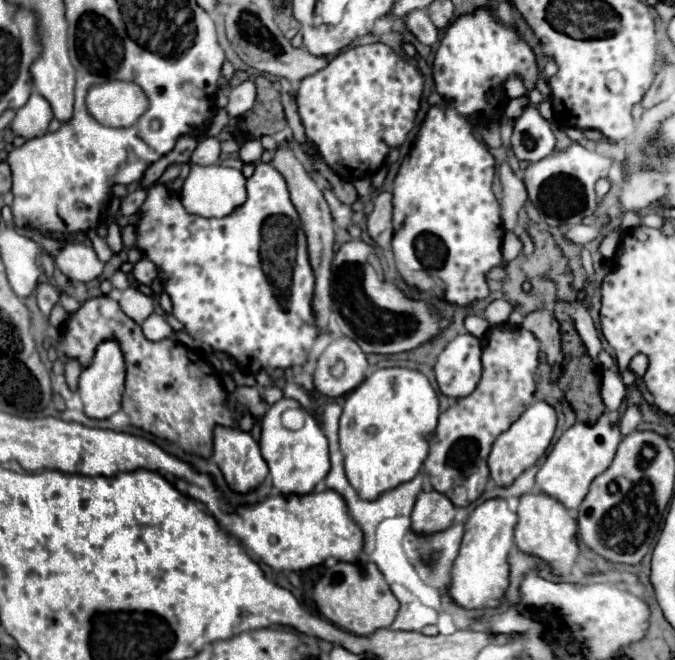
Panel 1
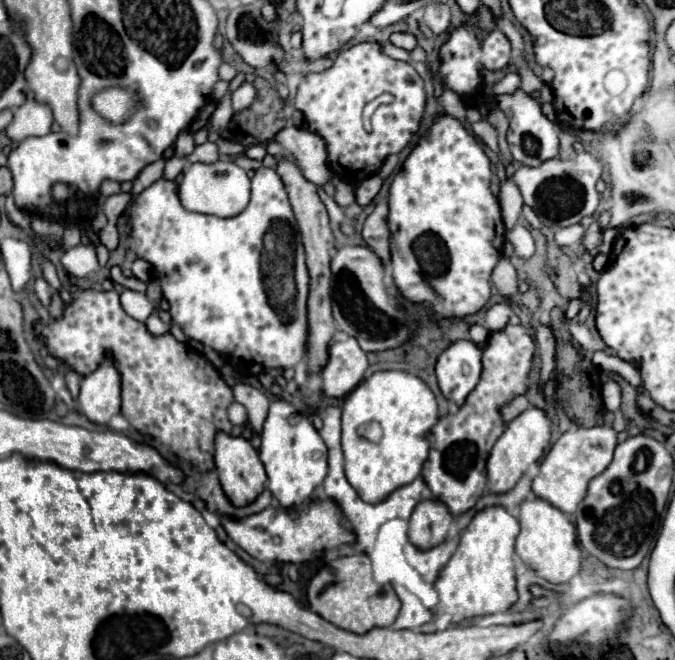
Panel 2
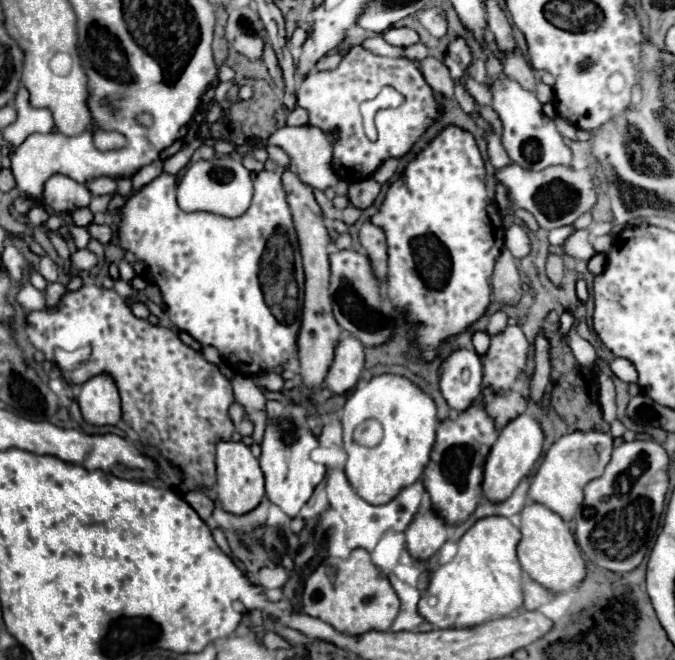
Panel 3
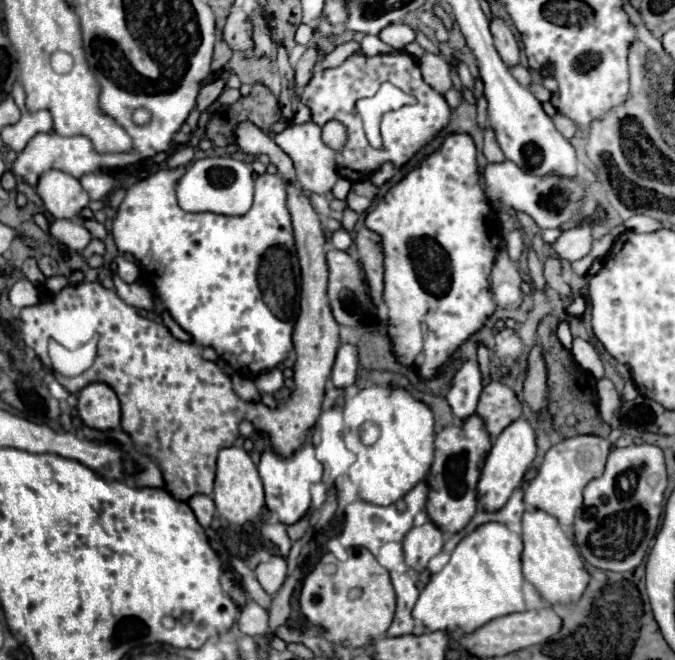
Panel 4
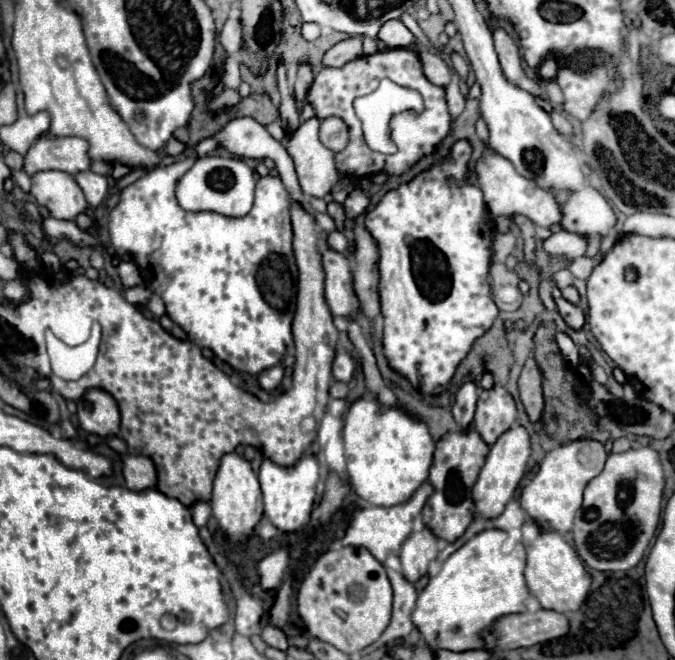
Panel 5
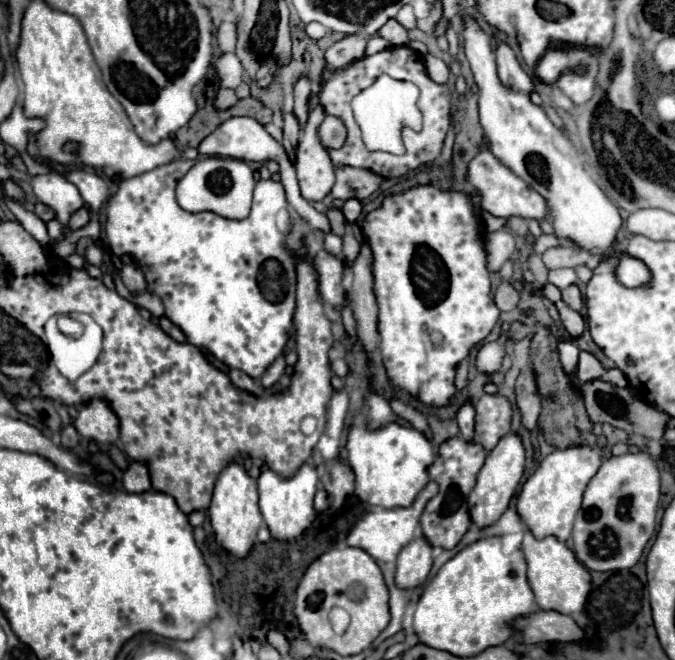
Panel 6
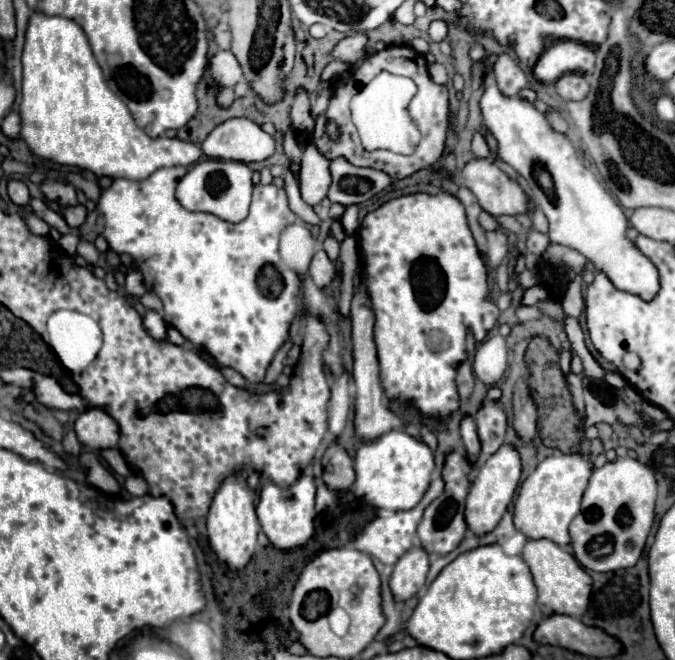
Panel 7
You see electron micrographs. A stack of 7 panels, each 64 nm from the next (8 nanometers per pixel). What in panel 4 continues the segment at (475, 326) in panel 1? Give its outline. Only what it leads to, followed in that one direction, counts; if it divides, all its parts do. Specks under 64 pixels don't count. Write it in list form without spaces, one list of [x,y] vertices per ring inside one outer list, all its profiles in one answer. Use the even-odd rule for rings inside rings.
[[[478,342],[478,364],[480,364],[480,370],[484,374],[484,384],[490,382],[490,350],[484,342]]]

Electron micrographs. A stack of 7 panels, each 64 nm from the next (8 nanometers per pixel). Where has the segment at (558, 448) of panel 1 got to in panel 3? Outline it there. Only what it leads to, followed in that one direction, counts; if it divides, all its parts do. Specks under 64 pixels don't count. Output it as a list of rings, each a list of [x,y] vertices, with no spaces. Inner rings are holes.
[[[574,430],[574,432],[564,434],[546,452],[542,466],[538,468],[538,472],[530,484],[528,498],[548,506],[552,512],[560,514],[564,520],[572,520],[576,508],[584,500],[584,486],[604,472],[604,468],[610,460],[612,448],[614,448],[614,440],[612,440],[610,432]]]

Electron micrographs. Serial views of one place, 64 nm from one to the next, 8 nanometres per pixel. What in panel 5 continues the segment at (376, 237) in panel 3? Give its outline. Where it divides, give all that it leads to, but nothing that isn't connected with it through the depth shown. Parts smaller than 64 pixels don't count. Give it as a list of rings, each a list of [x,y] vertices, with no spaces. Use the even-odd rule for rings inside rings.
[[[354,226],[354,244],[356,244],[356,266],[354,266],[354,290],[362,304],[362,314],[370,320],[380,312],[380,294],[378,294],[378,248],[372,234],[364,226]]]

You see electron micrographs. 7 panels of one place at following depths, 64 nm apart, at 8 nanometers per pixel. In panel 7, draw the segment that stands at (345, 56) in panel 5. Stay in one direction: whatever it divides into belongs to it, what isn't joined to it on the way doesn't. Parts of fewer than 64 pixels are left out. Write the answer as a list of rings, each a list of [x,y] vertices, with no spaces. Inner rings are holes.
[[[356,32],[352,36],[342,38],[334,50],[332,50],[332,58],[340,60],[340,62],[348,62],[348,64],[356,64],[366,56],[366,46],[368,46],[368,38],[362,32]]]

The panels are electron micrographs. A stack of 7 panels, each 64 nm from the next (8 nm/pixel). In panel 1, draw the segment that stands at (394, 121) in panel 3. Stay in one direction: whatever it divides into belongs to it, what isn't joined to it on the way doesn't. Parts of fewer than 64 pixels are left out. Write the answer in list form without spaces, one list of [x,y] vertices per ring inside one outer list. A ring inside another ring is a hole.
[[[376,42],[346,48],[326,68],[306,76],[296,100],[308,140],[342,180],[352,182],[376,174],[388,152],[404,142],[414,126],[422,88],[422,74],[390,46]]]

